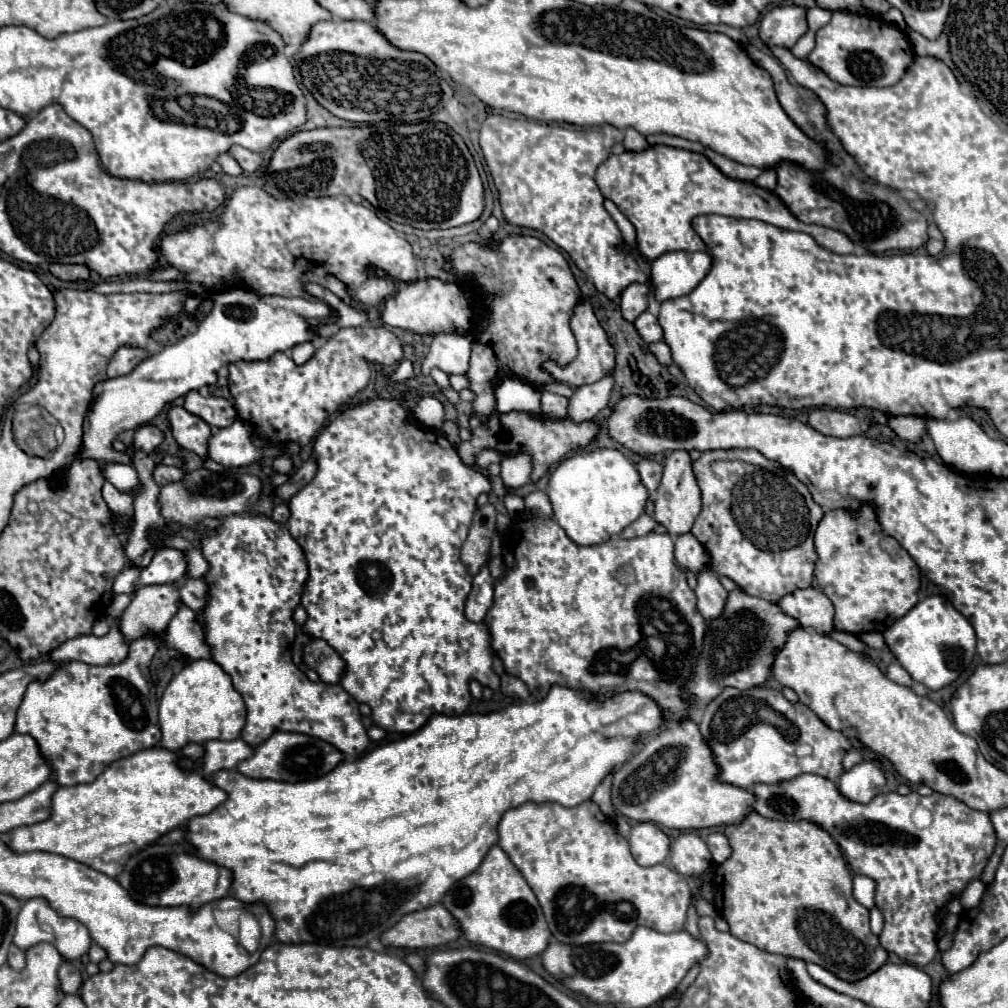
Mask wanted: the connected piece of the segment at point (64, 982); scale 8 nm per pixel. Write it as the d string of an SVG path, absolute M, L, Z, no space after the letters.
M67 960L59 968L59 980L61 980L61 986L63 986L65 994L77 994L77 990L83 984L81 972L71 962L67 962Z

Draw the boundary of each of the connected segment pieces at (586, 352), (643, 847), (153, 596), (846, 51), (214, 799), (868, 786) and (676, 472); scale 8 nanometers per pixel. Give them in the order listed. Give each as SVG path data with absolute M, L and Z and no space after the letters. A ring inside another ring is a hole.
M587 298L575 308L573 312L573 318L571 318L571 328L573 328L573 334L577 338L577 344L579 344L579 354L577 358L567 364L567 366L557 366L555 362L545 362L543 368L557 380L557 382L567 382L571 386L583 386L583 384L593 384L597 380L601 380L603 376L611 374L611 370L615 368L615 350L611 348L609 340L607 340L607 334L605 330L601 328L599 320L595 318L595 312L591 308L591 304L587 302Z
M651 822L635 824L631 828L629 844L631 844L631 854L639 866L661 864L669 854L667 834Z
M197 578L197 580L185 580L183 584L163 584L163 586L143 586L135 592L131 604L123 610L121 618L119 618L119 632L123 634L125 642L133 642L137 638L143 636L161 636L167 630L169 620L175 616L179 602L185 602L191 610L199 612L201 608L205 608L205 598L207 594L207 584Z
M833 12L831 20L821 26L815 32L815 48L809 54L809 62L813 66L817 66L819 70L825 70L825 74L829 74L829 78L833 78L833 82L841 82L843 86L893 86L897 84L905 70L911 66L915 54L905 38L905 34L901 30L897 30L895 26L887 24L883 18L879 16L869 16L869 14L853 14L853 12Z
M191 742L189 746L183 746L181 750L173 752L173 750L165 750L165 748L147 748L147 750L139 750L135 754L129 754L121 760L111 762L103 774L89 782L89 784L77 784L77 786L61 786L55 796L53 796L53 804L51 804L51 818L33 826L19 826L11 832L11 842L9 848L17 850L17 852L33 852L33 850L41 850L41 852L53 852L53 854L61 854L67 856L71 860L77 860L81 864L87 864L111 878L117 878L121 874L121 870L125 868L125 862L129 860L131 854L135 854L137 850L157 842L163 834L167 834L173 828L179 828L183 824L187 824L191 818L201 816L201 814L209 814L211 810L215 810L221 802L225 802L227 794L225 790L217 788L209 778L205 778L199 772L199 760L203 758L203 744L195 744ZM187 758L191 760L195 766L191 770L183 770L179 766L179 760ZM121 846L121 858L115 858L115 848Z
M861 762L841 774L839 792L851 802L869 804L873 796L885 790L885 776L877 762Z
M675 450L665 460L663 480L655 496L655 520L663 524L671 536L679 536L691 530L699 512L701 512L701 490L697 486L697 480L691 468L691 456L687 450Z

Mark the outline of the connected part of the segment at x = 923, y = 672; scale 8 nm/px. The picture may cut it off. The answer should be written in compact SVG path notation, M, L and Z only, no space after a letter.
M929 596L883 632L889 650L911 678L929 690L941 690L955 682L975 656L975 630L943 596Z

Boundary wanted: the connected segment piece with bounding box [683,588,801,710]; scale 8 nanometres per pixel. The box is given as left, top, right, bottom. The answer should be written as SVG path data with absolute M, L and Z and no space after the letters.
M741 588L729 592L723 614L713 618L707 626L703 650L697 658L693 676L683 686L683 692L689 698L689 708L703 708L707 702L717 698L727 686L747 690L767 684L767 680L771 678L775 654L777 650L781 650L781 646L787 642L789 632L793 632L795 628L801 628L801 624L795 618L789 618L789 614L785 614L779 604L749 596Z

